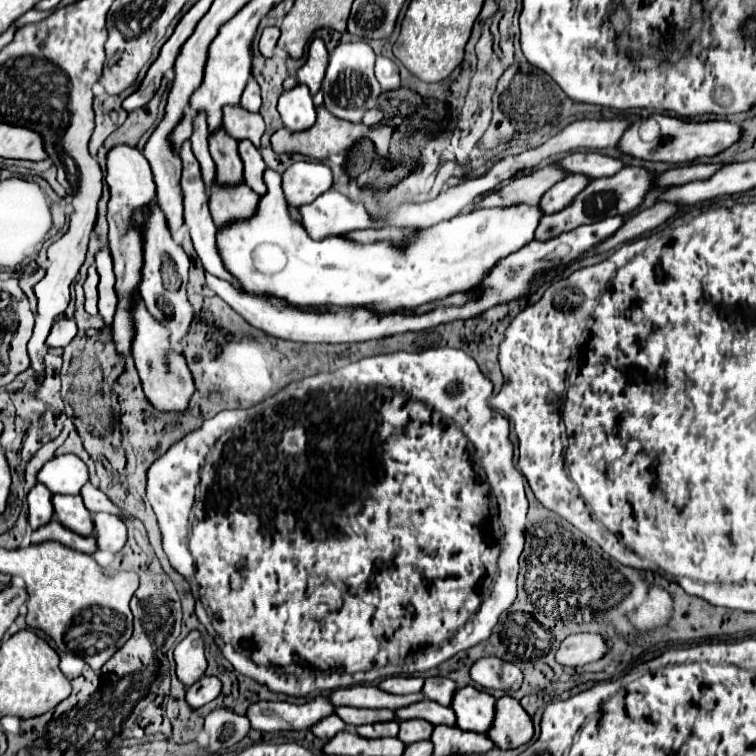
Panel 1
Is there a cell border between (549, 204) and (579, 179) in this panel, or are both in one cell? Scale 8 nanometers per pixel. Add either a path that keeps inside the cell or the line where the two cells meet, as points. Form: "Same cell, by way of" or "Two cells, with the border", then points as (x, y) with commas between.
Same cell, by way of (551, 204)

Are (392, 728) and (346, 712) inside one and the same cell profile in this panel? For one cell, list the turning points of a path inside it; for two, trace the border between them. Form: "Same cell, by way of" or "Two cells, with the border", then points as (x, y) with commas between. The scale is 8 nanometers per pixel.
Two cells, with the border (354, 729), (360, 725), (376, 724), (377, 722), (388, 722), (397, 720)

